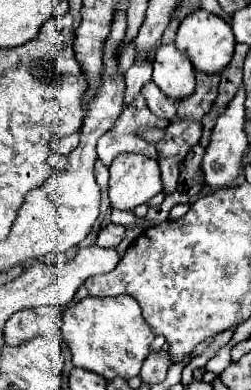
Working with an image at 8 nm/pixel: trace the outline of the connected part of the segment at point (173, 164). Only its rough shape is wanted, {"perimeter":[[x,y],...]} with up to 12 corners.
{"perimeter":[[173,120],[157,144],[163,194],[179,184],[179,162],[201,138],[201,122]]}

